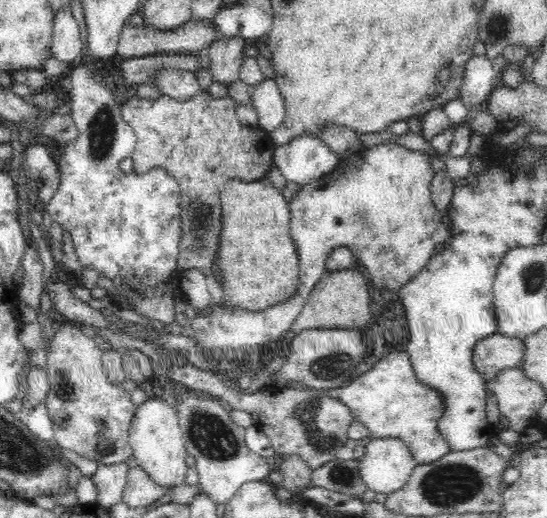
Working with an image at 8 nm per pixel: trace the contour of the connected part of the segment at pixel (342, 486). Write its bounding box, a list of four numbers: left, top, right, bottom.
[310,458,369,499]

